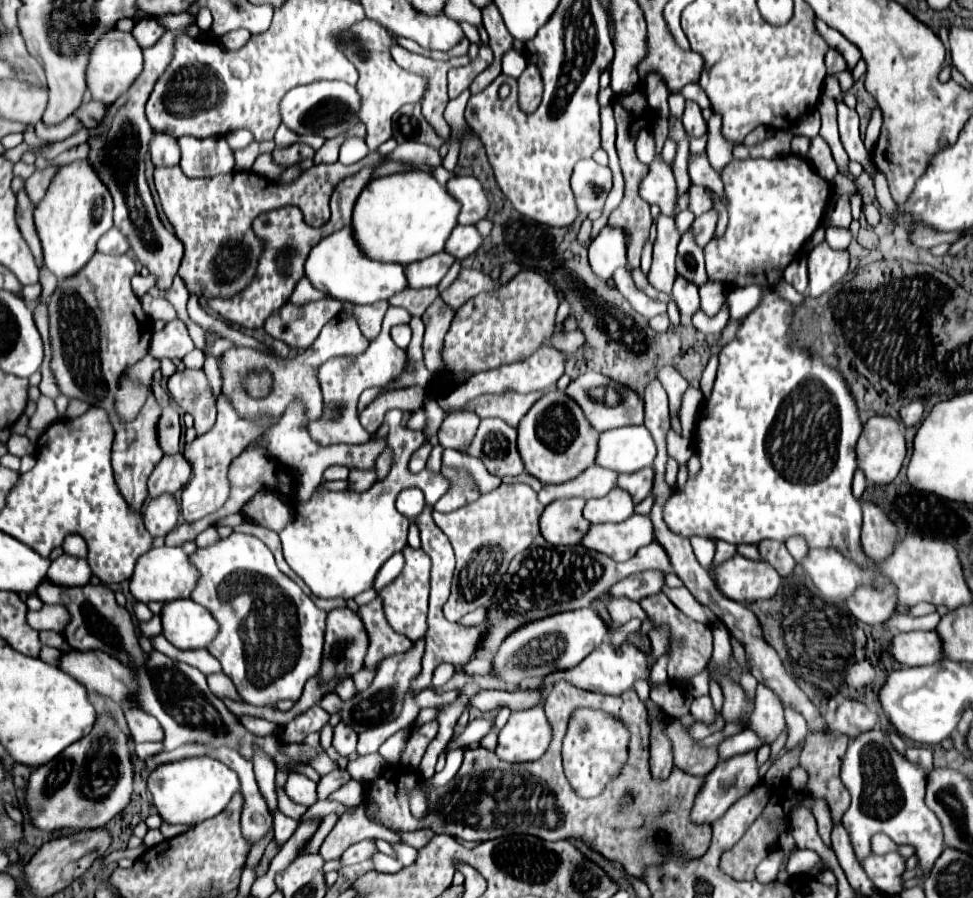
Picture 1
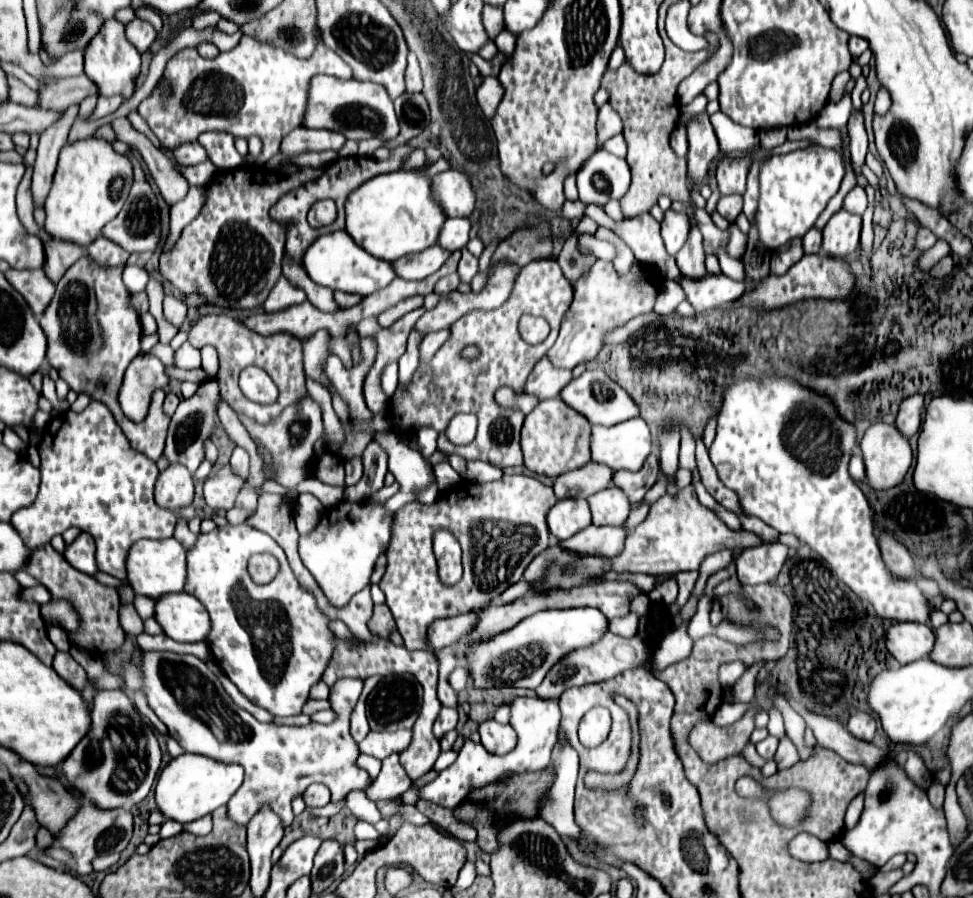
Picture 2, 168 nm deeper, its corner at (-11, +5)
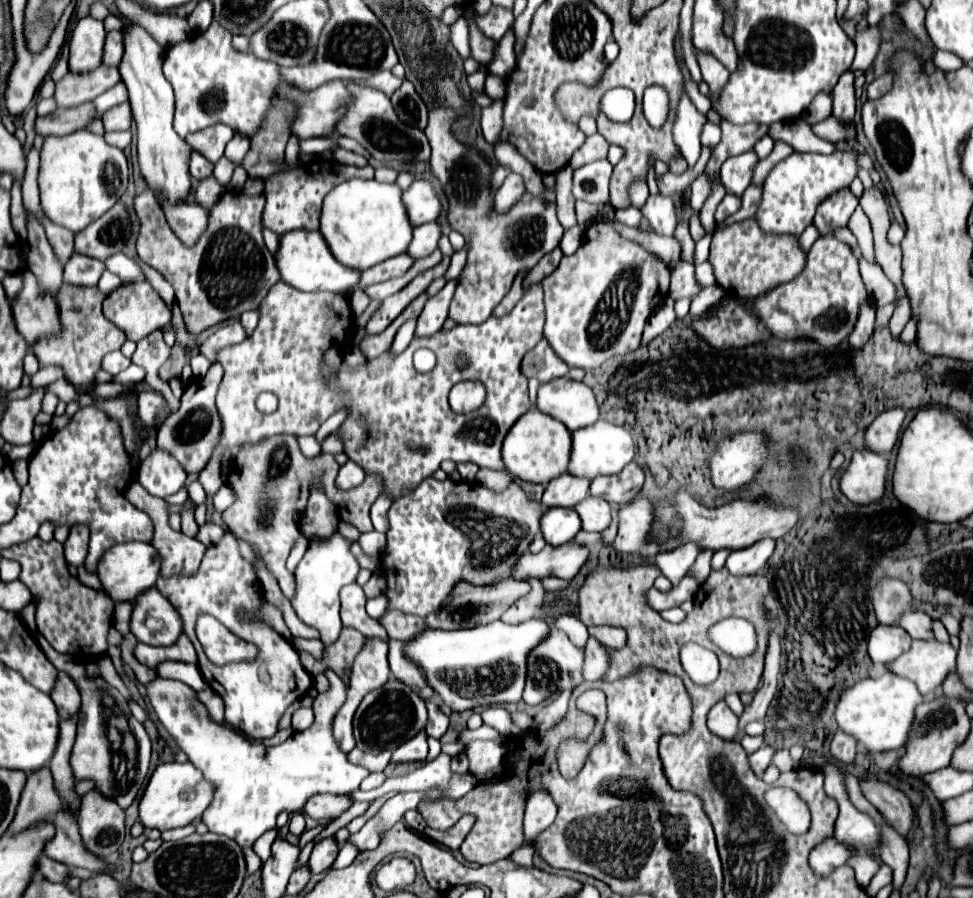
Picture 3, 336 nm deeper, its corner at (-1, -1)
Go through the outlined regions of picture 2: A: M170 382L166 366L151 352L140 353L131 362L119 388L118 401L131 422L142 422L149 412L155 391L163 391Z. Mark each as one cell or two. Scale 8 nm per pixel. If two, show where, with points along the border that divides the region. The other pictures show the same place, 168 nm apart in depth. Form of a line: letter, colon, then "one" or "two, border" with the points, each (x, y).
A: one

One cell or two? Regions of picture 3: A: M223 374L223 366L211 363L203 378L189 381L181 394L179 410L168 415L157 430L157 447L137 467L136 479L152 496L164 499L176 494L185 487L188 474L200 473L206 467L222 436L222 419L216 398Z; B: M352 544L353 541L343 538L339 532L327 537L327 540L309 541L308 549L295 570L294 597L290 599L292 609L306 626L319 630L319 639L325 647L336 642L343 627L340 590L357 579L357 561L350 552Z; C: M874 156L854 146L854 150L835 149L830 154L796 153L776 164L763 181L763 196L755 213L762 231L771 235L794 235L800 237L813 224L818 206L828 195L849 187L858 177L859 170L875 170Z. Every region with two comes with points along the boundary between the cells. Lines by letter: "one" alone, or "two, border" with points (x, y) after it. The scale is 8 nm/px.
A: two, border (157, 447), (169, 451), (188, 473)
B: one
C: one

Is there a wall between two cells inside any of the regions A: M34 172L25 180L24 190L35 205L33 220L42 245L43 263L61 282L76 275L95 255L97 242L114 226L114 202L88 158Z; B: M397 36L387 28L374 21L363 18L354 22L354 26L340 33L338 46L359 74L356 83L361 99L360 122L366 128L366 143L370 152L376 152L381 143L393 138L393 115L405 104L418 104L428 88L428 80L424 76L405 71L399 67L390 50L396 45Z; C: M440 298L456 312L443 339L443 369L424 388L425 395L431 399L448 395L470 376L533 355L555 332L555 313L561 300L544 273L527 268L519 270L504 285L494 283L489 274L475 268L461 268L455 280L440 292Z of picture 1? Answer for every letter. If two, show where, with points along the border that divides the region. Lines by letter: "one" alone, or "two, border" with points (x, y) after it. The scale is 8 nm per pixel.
A: two, border (59, 167), (48, 183), (44, 195), (35, 205)
B: one
C: two, border (500, 285), (492, 290), (475, 294), (455, 309)

